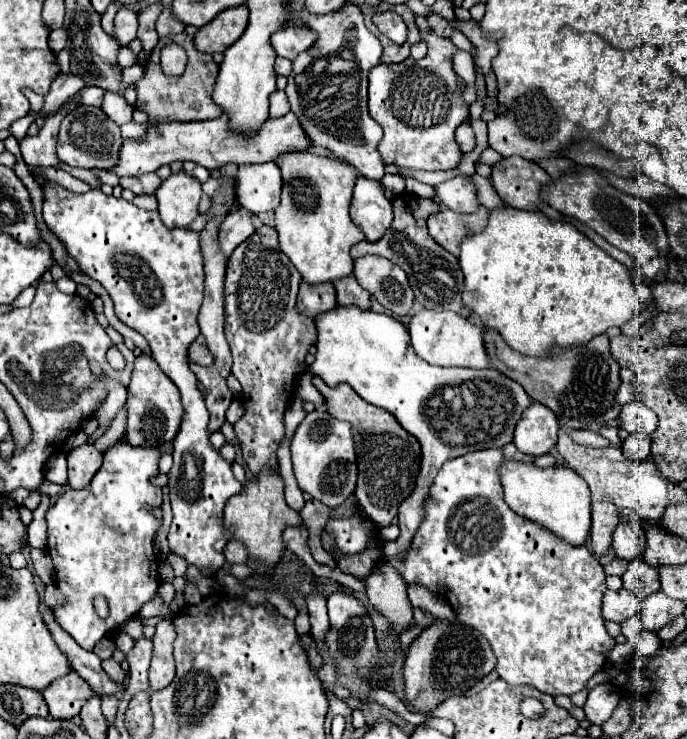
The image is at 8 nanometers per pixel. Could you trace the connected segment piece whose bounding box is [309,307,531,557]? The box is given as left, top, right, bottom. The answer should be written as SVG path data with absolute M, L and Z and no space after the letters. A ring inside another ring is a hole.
M335 307L327 315L319 317L317 323L319 339L317 339L317 361L309 367L313 375L321 377L329 387L337 387L339 383L349 383L367 403L381 407L395 415L405 431L415 435L421 443L423 459L421 471L417 479L417 487L413 495L399 507L399 529L401 535L397 541L384 544L386 557L405 557L411 547L411 539L423 521L423 499L427 495L427 487L437 475L439 467L445 461L461 457L471 451L503 447L513 441L513 431L523 415L523 411L531 405L529 395L519 387L519 383L505 377L501 371L489 369L465 369L465 367L433 367L419 359L415 351L411 351L409 331L403 323L389 315L379 315L373 311L359 311L359 307ZM467 381L487 381L475 383L477 391L483 391L483 399L489 401L487 423L481 427L459 427L459 429L441 429L443 423L437 423L441 407L435 407L437 389L443 387L459 387Z

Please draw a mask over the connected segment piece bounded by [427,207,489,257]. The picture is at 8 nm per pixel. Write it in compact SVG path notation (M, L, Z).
M479 207L473 213L455 213L441 209L427 219L429 235L451 255L459 255L459 243L465 235L473 235L487 225L487 209Z

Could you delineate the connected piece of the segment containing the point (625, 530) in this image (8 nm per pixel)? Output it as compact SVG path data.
M621 521L615 529L615 533L613 533L613 543L611 543L615 557L625 559L625 561L639 559L641 553L643 553L641 545L645 547L645 529L643 529L643 535L641 535L639 523Z

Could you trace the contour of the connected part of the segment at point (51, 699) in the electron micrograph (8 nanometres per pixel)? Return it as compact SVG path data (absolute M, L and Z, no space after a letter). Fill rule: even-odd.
M69 671L65 677L53 681L41 693L45 697L45 703L49 705L49 715L53 719L73 719L93 697L91 685L75 671Z

